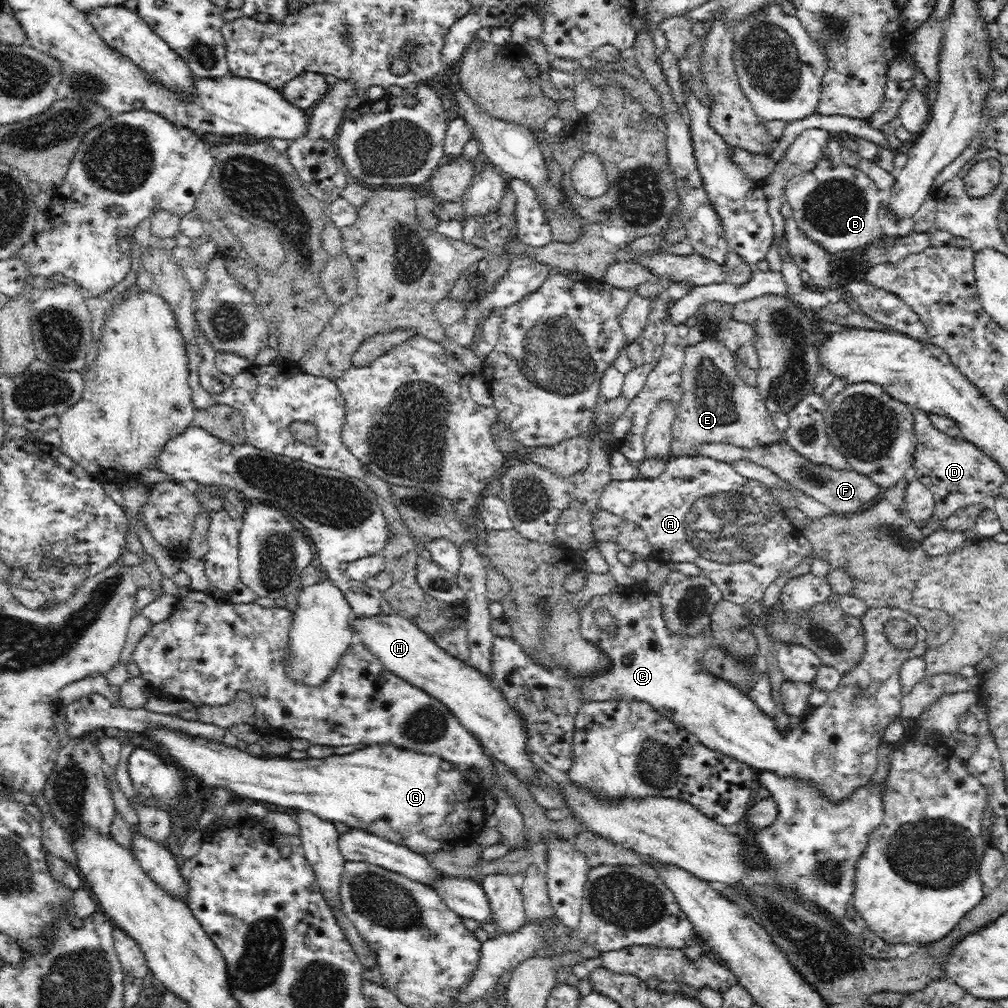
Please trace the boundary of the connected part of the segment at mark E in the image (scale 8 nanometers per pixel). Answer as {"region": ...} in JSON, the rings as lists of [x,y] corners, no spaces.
{"region":[[[711,325],[705,326],[707,327],[706,338],[704,338],[704,340],[700,340],[700,342],[698,342],[698,344],[694,346],[686,347],[685,350],[685,357],[681,370],[681,402],[679,403],[679,408],[677,409],[677,416],[675,417],[675,420],[673,421],[671,426],[671,453],[678,457],[698,455],[698,446],[714,443],[726,443],[734,446],[737,445],[746,450],[752,450],[755,449],[756,446],[769,446],[773,444],[778,444],[779,442],[783,441],[780,430],[776,428],[773,416],[766,409],[765,399],[761,395],[759,395],[759,391],[756,387],[744,383],[738,377],[734,364],[734,358],[736,354],[731,350],[728,350],[728,347],[724,344],[724,342],[720,340],[720,338],[715,338],[712,336],[708,329],[708,327],[710,327]]]}

